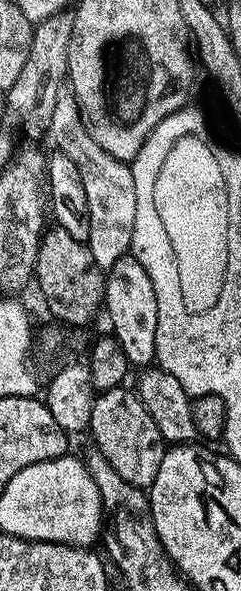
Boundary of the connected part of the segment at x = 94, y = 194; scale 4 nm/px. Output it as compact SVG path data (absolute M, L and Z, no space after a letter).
M63 88L56 96L56 108L52 112L48 138L58 145L55 146L57 153L68 156L68 160L76 164L76 172L80 172L88 210L89 230L86 243L98 268L107 270L116 260L129 253L132 228L135 227L136 184L132 180L129 165L108 156L100 148L100 144L96 144L88 136L80 120L74 94L68 88Z

